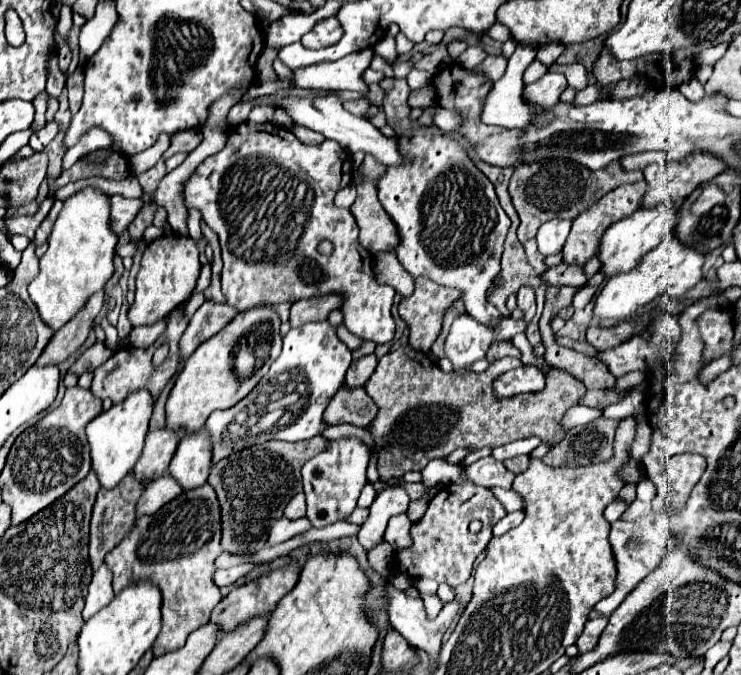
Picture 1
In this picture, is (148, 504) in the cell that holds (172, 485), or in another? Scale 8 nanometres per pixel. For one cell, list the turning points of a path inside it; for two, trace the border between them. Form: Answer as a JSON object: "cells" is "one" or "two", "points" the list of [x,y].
{"cells":"one","points":[[155,491]]}

